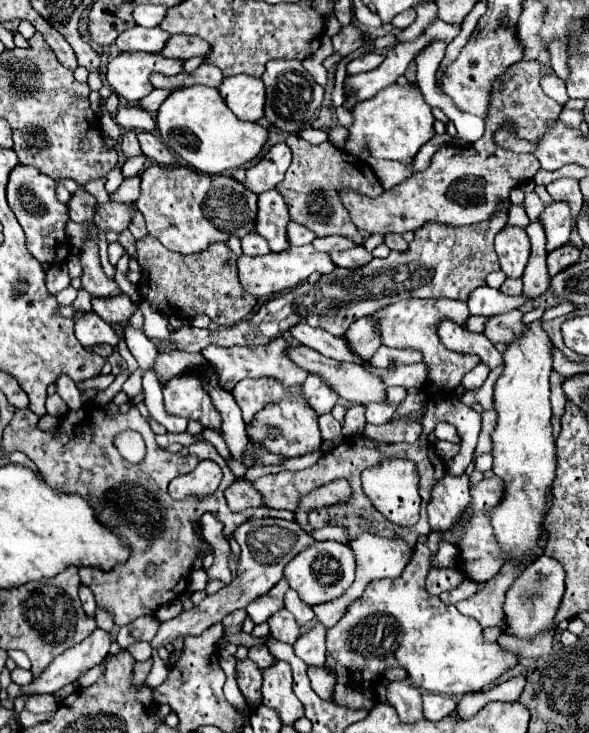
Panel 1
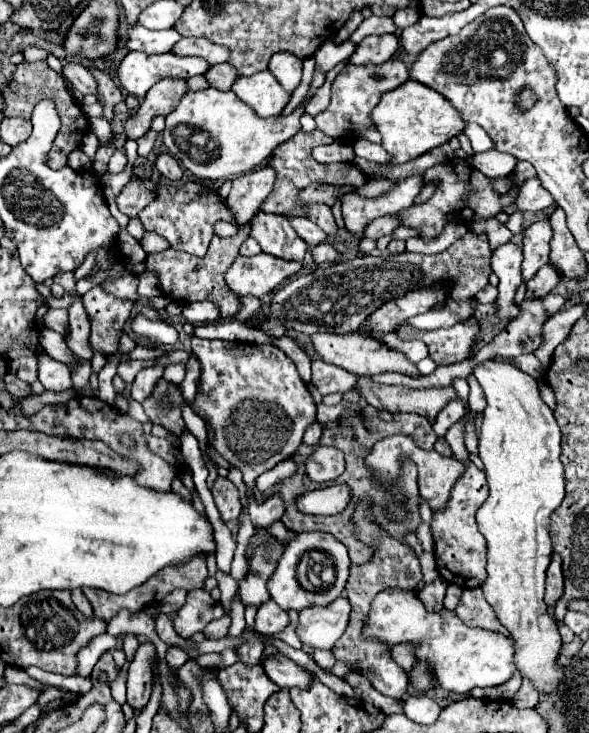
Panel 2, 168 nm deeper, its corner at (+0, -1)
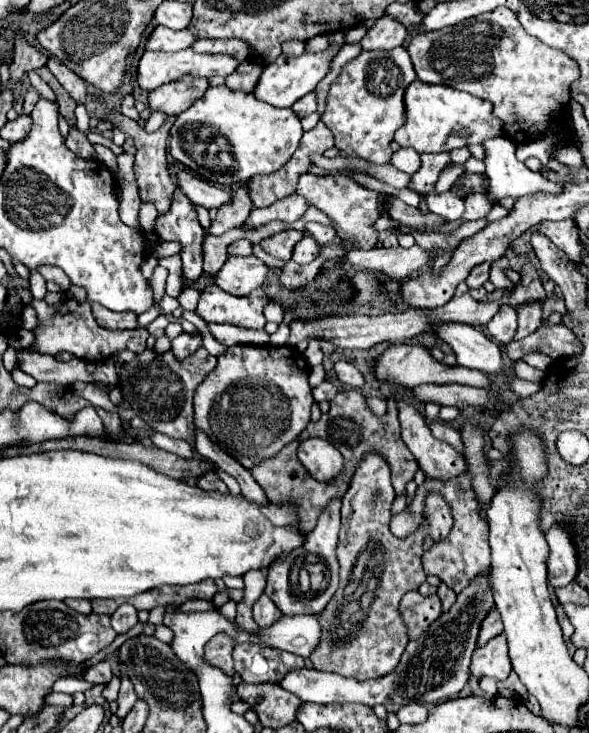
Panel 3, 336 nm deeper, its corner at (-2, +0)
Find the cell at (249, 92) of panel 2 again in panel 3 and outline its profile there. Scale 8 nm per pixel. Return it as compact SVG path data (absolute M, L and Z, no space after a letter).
M337 31L337 33L329 35L329 47L325 51L319 51L319 53L305 51L299 57L287 57L287 55L281 53L273 63L269 63L263 69L261 81L257 83L257 89L255 89L253 95L257 99L273 105L273 107L291 107L297 99L301 99L303 95L311 93L315 89L315 85L329 73L331 61L337 55L337 51L343 47L343 43L345 43L345 33Z

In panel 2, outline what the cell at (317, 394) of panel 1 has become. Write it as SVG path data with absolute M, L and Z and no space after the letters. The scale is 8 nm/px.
M313 358L311 360L311 386L315 390L319 390L321 396L327 396L327 394L347 394L349 390L353 390L355 382L357 382L357 376L353 376L351 372L343 370L343 368L337 368L337 366L331 366L319 358Z

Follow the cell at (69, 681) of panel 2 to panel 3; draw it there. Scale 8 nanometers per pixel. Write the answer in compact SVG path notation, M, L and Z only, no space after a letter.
M101 661L101 663L93 665L93 667L89 667L87 673L85 673L83 677L85 677L87 681L91 681L91 683L107 685L107 683L111 681L111 677L113 677L113 673L111 673L111 665L109 665L107 661Z

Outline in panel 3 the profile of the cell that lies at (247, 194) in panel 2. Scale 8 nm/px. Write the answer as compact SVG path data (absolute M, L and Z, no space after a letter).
M239 187L233 193L233 205L227 205L225 209L217 211L217 217L213 219L207 233L209 235L223 235L229 229L241 227L245 223L245 219L249 217L251 209L253 209L253 205L249 201L249 193L245 193L245 187Z

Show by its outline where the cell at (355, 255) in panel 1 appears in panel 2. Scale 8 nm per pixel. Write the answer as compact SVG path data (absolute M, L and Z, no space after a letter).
M323 242L323 244L319 244L319 246L315 246L313 248L313 258L315 258L315 262L329 262L329 264L335 264L335 262L343 262L341 260L341 254L329 244L329 242Z

